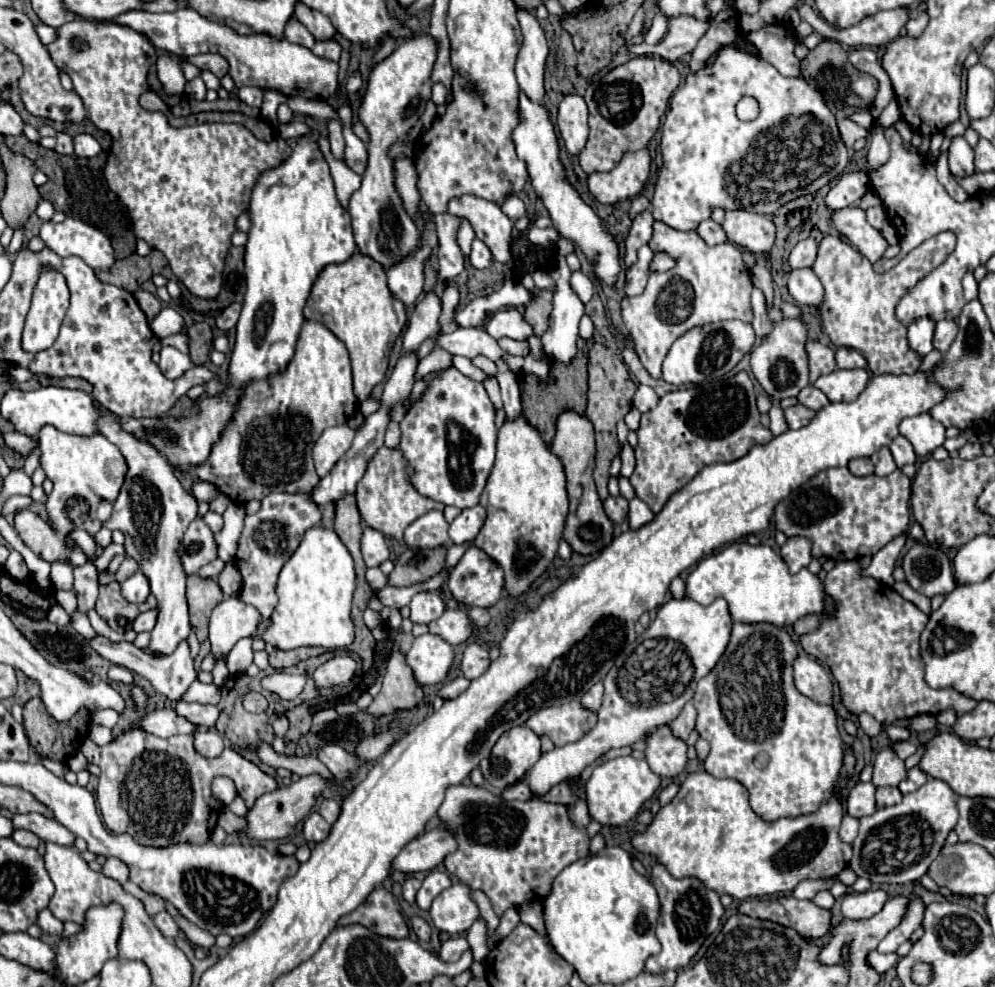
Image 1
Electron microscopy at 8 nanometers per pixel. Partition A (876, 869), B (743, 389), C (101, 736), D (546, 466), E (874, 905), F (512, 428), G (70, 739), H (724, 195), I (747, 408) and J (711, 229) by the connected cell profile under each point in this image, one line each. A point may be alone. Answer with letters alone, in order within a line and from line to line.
A
B I
C
D F
E
G
H
J

